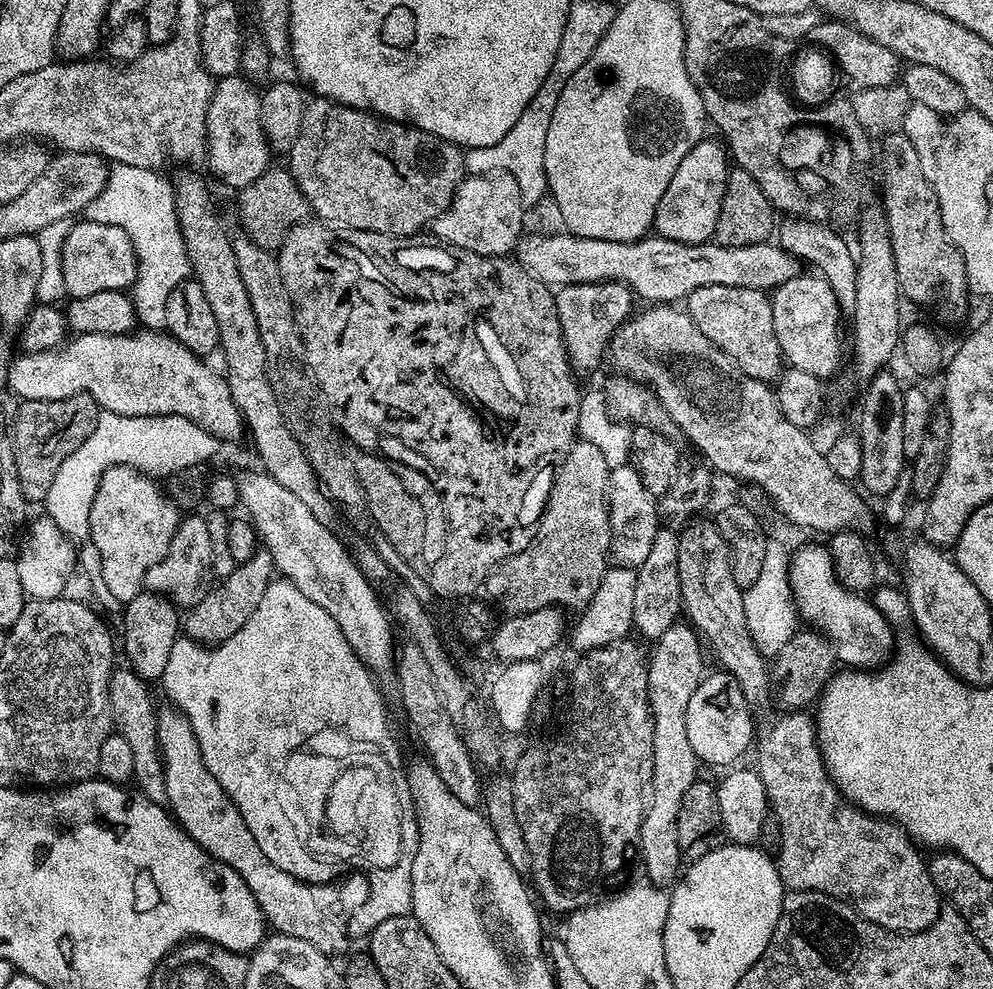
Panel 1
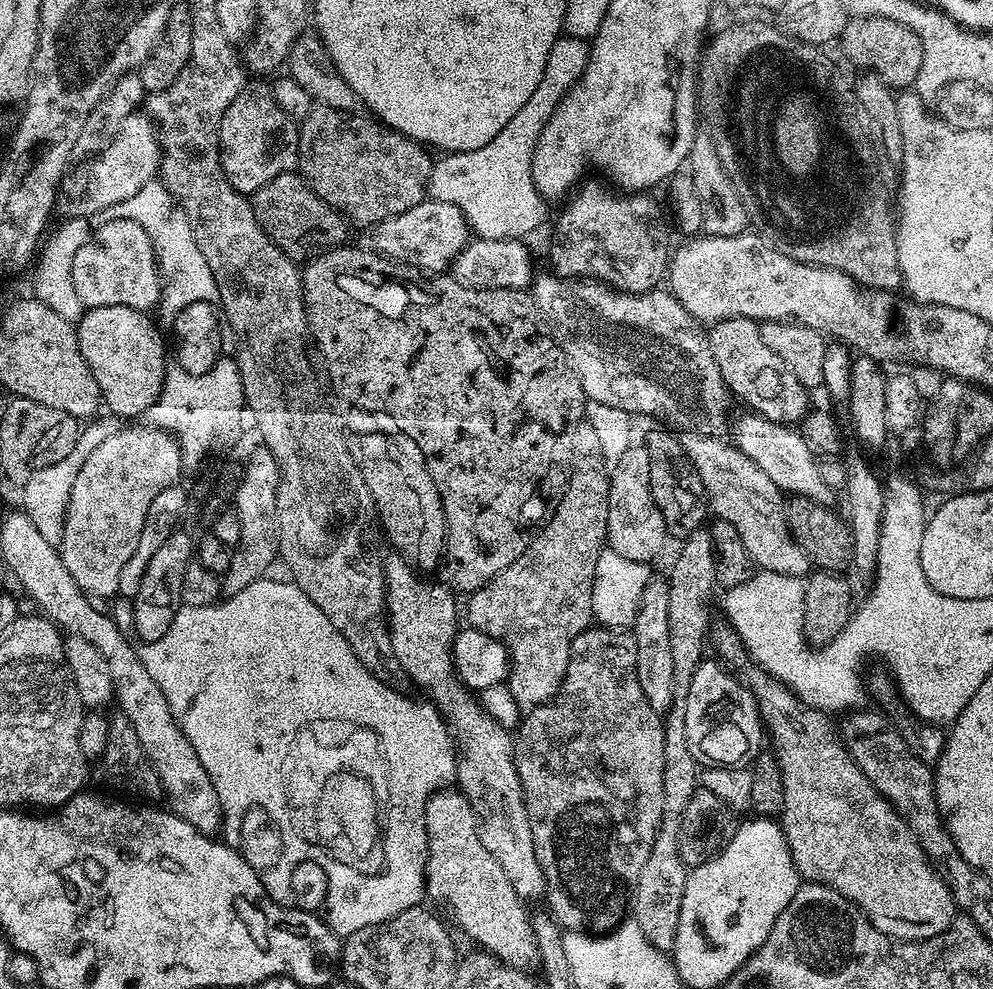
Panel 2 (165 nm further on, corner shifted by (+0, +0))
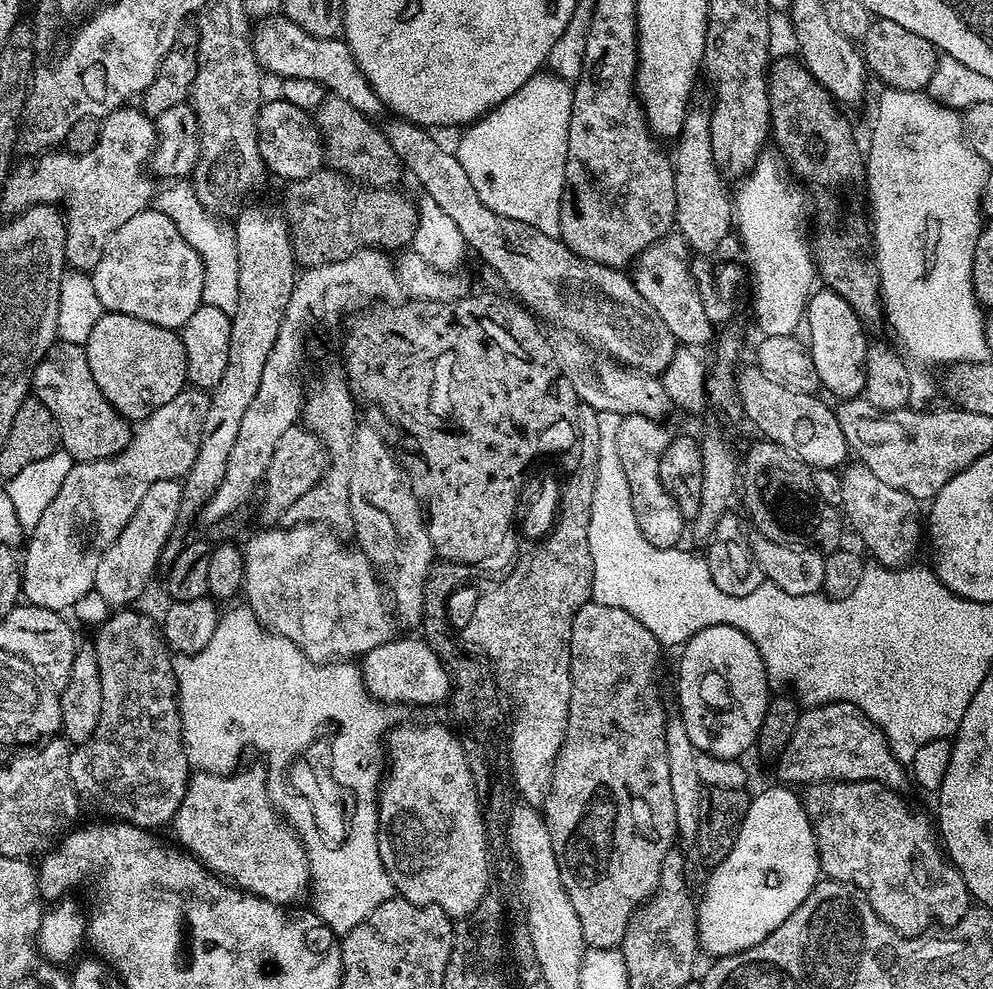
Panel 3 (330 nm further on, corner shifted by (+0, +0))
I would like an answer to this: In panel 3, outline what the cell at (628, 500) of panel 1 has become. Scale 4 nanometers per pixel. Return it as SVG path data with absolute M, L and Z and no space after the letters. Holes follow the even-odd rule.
M626 416L618 430L618 462L622 462L622 470L626 474L626 482L630 482L630 502L634 506L634 518L638 518L638 530L650 542L659 548L674 548L681 543L684 532L686 536L686 517L678 510L674 498L662 486L660 463L662 454L666 454L668 443L672 441L673 433L664 429L659 420L651 420L645 416Z

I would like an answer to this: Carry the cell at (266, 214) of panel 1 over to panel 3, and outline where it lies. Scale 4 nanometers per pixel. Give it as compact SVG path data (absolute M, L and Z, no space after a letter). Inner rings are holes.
M325 166L310 178L293 180L284 192L282 215L288 221L292 253L304 268L342 262L363 248L404 250L415 238L419 214L413 197L391 188L369 188Z

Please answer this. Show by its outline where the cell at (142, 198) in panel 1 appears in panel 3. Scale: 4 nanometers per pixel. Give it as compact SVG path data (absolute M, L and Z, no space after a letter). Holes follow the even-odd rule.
M180 178L175 182L163 185L165 188L155 193L155 211L166 214L174 226L178 226L178 234L198 250L198 258L202 258L204 267L204 285L202 286L202 301L210 306L218 306L222 314L231 316L238 310L238 250L236 249L236 234L231 227L219 224L217 217L198 202L198 194L192 189L187 179Z

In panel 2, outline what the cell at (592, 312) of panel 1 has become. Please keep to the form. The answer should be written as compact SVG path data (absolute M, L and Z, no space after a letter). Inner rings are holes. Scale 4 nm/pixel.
M581 183L567 197L556 220L551 271L565 278L599 280L618 292L659 289L665 283L670 263L668 224L659 202L652 194L627 193L607 183L588 183Z

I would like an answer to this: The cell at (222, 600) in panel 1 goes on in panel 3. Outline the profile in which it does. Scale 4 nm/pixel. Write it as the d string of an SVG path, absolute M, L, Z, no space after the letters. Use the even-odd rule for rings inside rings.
M297 426L286 430L286 434L282 434L282 439L278 441L278 447L274 449L274 458L270 458L270 466L263 478L264 509L260 512L261 518L265 520L263 523L268 526L275 525L280 515L283 517L288 508L294 506L298 498L302 498L302 494L310 491L324 477L324 471L328 468L329 463L328 452L322 446L322 442L307 428Z

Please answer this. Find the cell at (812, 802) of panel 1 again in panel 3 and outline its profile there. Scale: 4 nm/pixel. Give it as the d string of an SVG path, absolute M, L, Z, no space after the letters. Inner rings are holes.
M867 778L824 780L820 784L807 785L802 799L816 835L820 871L827 879L851 884L872 903L873 910L903 936L919 937L931 924L951 929L968 912L968 887L956 865L946 858L933 821L931 824L922 813L915 812L900 795L897 789Z

